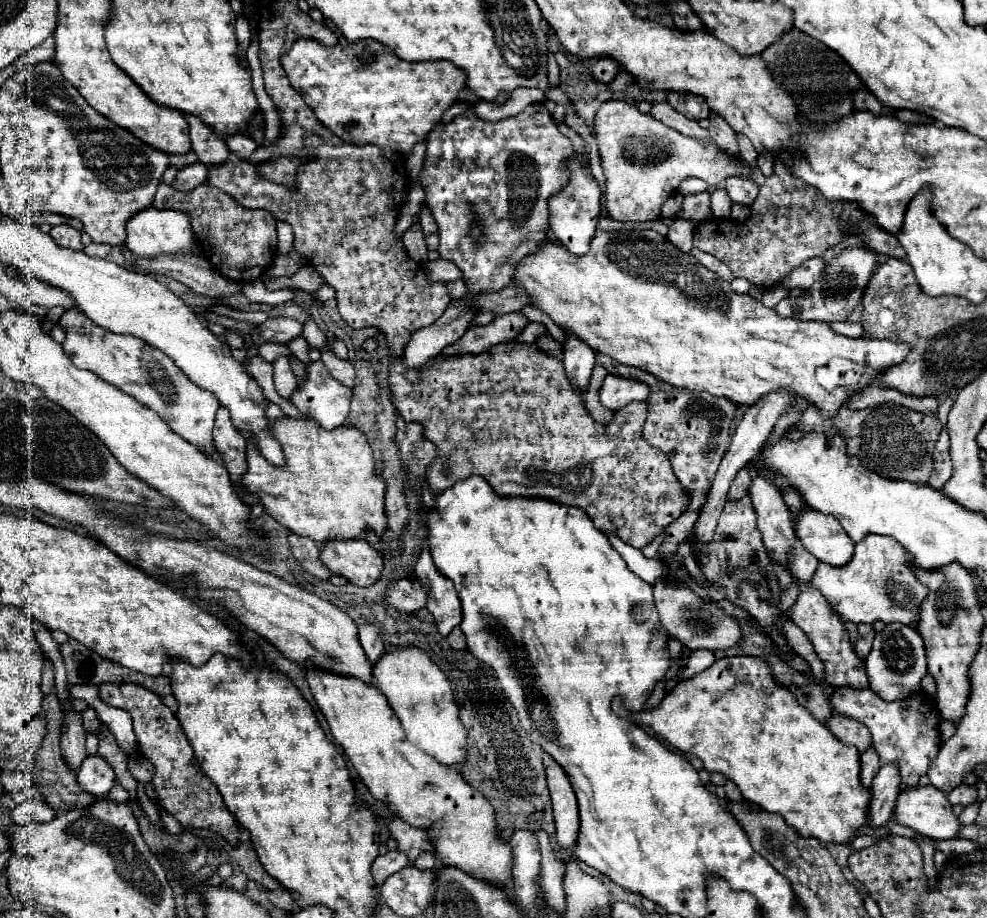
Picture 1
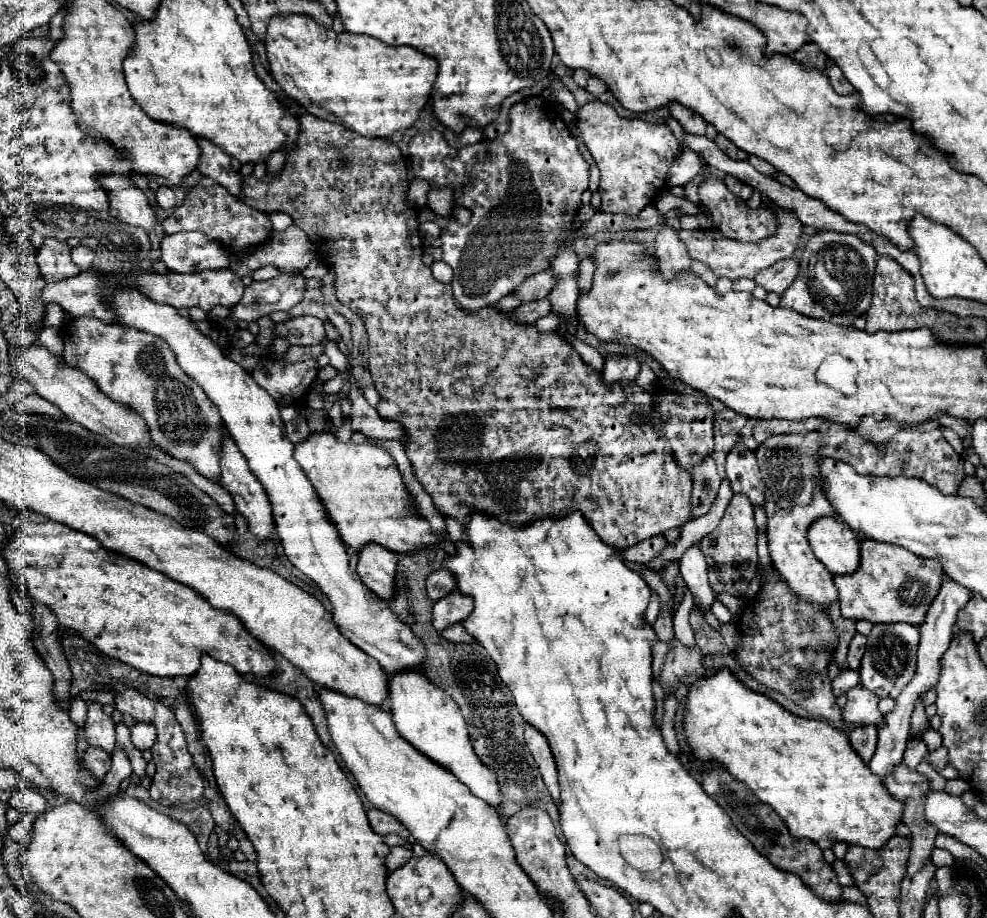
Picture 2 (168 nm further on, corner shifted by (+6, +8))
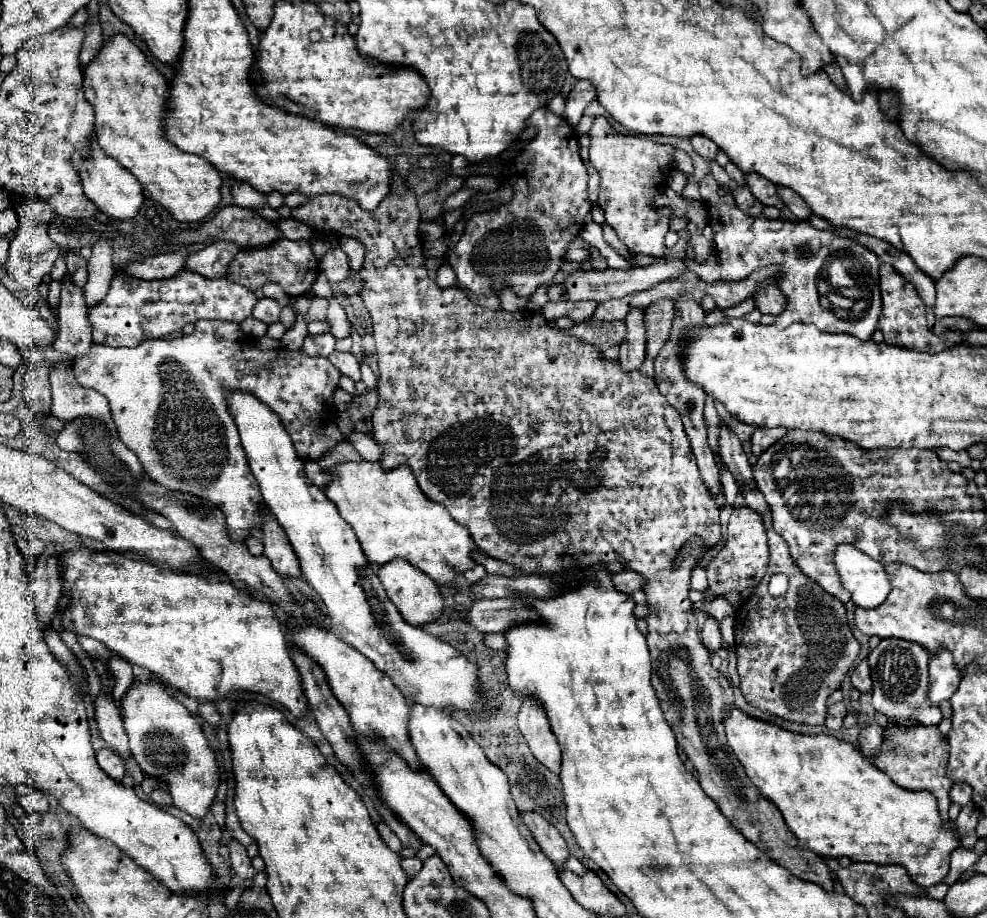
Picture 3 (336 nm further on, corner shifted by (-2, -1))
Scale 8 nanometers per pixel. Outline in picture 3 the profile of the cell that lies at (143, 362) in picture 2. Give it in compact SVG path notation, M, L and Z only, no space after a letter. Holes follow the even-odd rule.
M195 322L193 334L183 334L177 338L153 338L131 348L113 348L93 342L87 354L73 360L73 372L81 386L95 388L109 400L121 442L137 454L149 478L167 486L169 490L191 492L199 498L215 502L215 506L225 508L227 528L231 536L239 540L249 536L251 526L259 528L259 506L263 500L241 448L237 426L227 414L225 390L251 392L261 402L271 406L279 414L285 430L291 434L295 450L303 460L319 460L323 452L343 440L333 406L333 390L337 388L341 372L329 362L329 358L311 358L303 350L261 350L257 346L249 346L249 340L241 336L241 328L233 322Z

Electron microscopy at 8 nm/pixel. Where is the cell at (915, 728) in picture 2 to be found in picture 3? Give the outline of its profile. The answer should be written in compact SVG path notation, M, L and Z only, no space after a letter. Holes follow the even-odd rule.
M915 726L915 730L911 730L911 734L891 734L891 738L887 738L885 734L885 740L883 740L883 750L873 758L873 764L885 772L897 786L905 788L905 790L927 790L931 792L937 802L939 802L939 814L941 814L941 820L947 822L947 810L949 810L949 788L953 786L953 782L947 778L945 774L945 764L947 764L947 738L939 732L937 726Z

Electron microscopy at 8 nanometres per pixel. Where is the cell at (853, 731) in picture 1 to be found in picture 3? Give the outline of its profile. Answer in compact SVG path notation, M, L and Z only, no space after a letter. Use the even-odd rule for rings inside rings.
M767 530L769 536L769 568L767 576L759 582L753 596L743 602L735 616L735 646L737 646L737 672L741 678L741 692L743 696L761 710L769 710L785 720L801 722L801 724L823 724L827 718L827 700L835 688L841 686L845 674L853 666L859 654L859 642L853 638L847 618L845 606L831 594L825 594L811 582L801 570L795 566L787 542L773 530ZM785 574L789 578L789 590L773 598L767 592L769 576Z

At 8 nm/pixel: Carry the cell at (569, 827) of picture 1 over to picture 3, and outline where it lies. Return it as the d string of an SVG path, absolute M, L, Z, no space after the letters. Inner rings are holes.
M523 700L517 720L519 720L519 730L527 740L531 752L537 752L537 760L543 766L547 766L551 772L559 774L561 750L557 738L551 734L551 728L547 726L543 708L537 702L533 704L531 700Z

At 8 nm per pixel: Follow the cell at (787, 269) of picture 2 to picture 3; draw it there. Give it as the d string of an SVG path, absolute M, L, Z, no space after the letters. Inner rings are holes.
M769 282L755 294L755 304L763 314L781 314L785 310L785 294L775 282Z

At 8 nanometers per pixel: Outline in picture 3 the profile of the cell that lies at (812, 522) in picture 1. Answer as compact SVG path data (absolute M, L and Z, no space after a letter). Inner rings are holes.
M839 544L833 558L841 584L847 592L851 592L851 600L857 606L875 608L885 602L891 584L883 564L859 552L853 544Z

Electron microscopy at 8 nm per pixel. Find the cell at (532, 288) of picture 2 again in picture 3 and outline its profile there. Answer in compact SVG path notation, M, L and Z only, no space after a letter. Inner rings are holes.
M669 258L669 260L661 260L657 264L651 266L633 266L627 270L615 270L615 268L607 268L603 272L597 270L577 270L575 274L571 274L565 282L561 284L553 284L547 290L547 296L551 302L563 302L563 300L595 300L595 302L607 302L613 298L623 298L627 294L633 294L637 290L649 290L655 284L659 284L661 280L667 278L675 278L681 270L685 268L685 264L677 258Z

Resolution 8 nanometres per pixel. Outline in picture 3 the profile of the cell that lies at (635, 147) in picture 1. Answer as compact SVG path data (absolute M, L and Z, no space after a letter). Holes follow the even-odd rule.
M605 116L595 118L589 136L589 160L601 174L599 204L605 210L605 222L617 232L619 240L633 254L663 256L663 240L669 230L669 218L661 216L655 210L653 198L667 186L675 148L669 144L657 144L635 136L623 136L611 128Z

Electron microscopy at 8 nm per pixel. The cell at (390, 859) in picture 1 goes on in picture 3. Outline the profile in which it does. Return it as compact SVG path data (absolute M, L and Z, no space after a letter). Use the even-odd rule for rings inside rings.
M403 858L401 860L401 868L403 868L403 872L409 876L409 878L413 878L419 870L421 870L421 860L419 858Z

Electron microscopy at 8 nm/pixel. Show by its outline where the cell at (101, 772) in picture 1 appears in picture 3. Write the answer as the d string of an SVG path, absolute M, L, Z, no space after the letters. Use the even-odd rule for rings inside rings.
M99 750L97 752L97 762L99 762L99 768L111 776L113 780L121 782L121 778L125 776L125 766L123 766L123 760L113 752L113 750Z

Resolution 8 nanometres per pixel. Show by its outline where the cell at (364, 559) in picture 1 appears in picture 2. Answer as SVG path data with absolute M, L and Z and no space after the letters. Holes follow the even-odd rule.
M365 545L359 551L357 573L361 581L381 599L393 599L395 595L395 575L397 575L397 555L381 545Z

